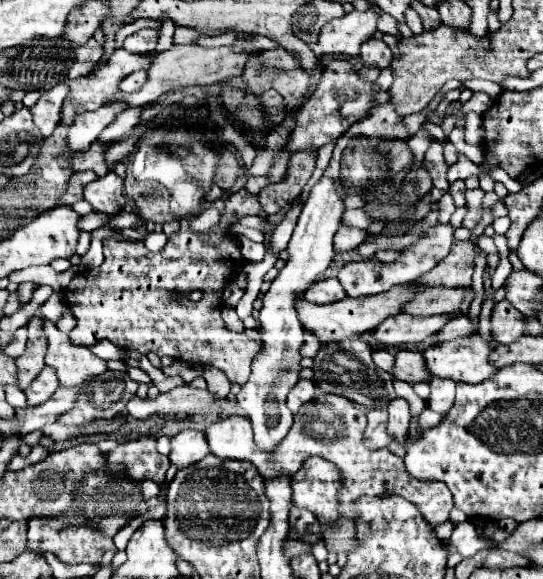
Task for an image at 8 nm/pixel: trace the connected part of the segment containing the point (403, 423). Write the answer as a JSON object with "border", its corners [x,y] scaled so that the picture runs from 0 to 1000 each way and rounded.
{"border":[[[729,686],[715,696],[715,713],[718,713],[718,724],[715,724],[715,744],[718,751],[726,755],[726,762],[715,769],[715,775],[737,789],[744,789],[744,775],[740,775],[740,762],[744,755],[751,751],[751,737],[755,737],[755,699],[740,689],[740,686]]]}

